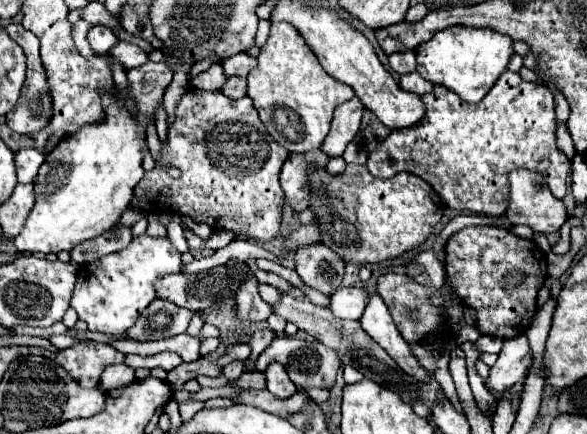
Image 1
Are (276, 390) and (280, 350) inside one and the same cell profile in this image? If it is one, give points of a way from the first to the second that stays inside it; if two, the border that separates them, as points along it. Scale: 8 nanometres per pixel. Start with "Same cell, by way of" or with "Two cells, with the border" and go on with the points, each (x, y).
Two cells, with the border (264, 372), (270, 363), (278, 362), (285, 368), (289, 378), (297, 385), (298, 389)

